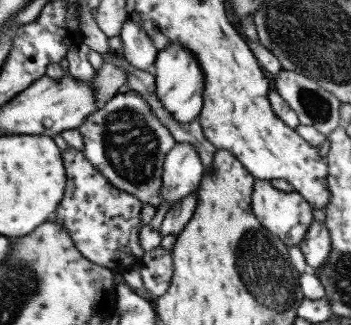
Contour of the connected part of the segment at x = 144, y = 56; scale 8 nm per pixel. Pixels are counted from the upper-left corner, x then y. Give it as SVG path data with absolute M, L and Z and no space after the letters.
M127 20L119 37L124 50L123 58L139 70L152 70L158 50L147 32L139 24Z

